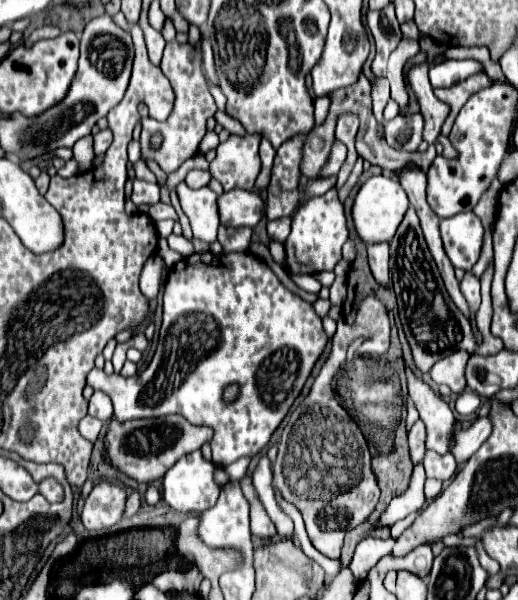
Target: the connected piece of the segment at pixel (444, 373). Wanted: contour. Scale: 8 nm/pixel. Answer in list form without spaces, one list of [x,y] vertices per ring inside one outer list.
[[[458,350],[456,354],[438,360],[432,370],[430,370],[430,378],[436,384],[446,384],[454,394],[462,394],[466,390],[466,378],[464,378],[464,368],[468,362],[470,354],[464,350]]]

